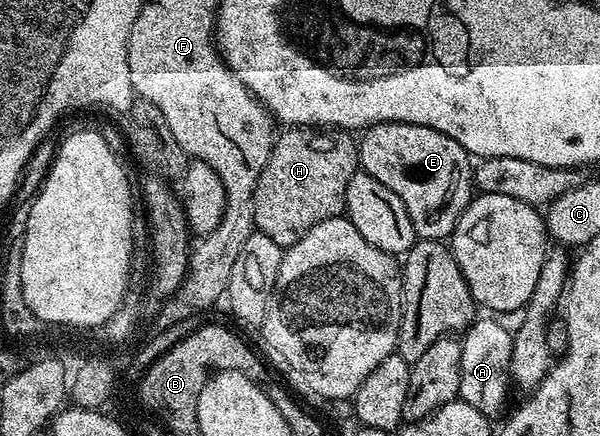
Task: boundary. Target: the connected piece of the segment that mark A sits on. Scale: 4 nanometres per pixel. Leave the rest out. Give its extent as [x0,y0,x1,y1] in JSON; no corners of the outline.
[458,316,512,420]

